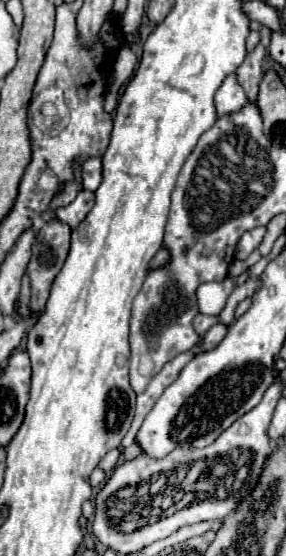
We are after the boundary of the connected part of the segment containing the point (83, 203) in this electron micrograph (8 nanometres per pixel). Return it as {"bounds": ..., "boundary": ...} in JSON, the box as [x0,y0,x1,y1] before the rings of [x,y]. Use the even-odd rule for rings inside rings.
{"bounds":[56,189,92,229],"boundary":[[[82,189],[70,205],[56,209],[56,217],[74,229],[88,215],[88,209],[92,209],[92,193]]]}

